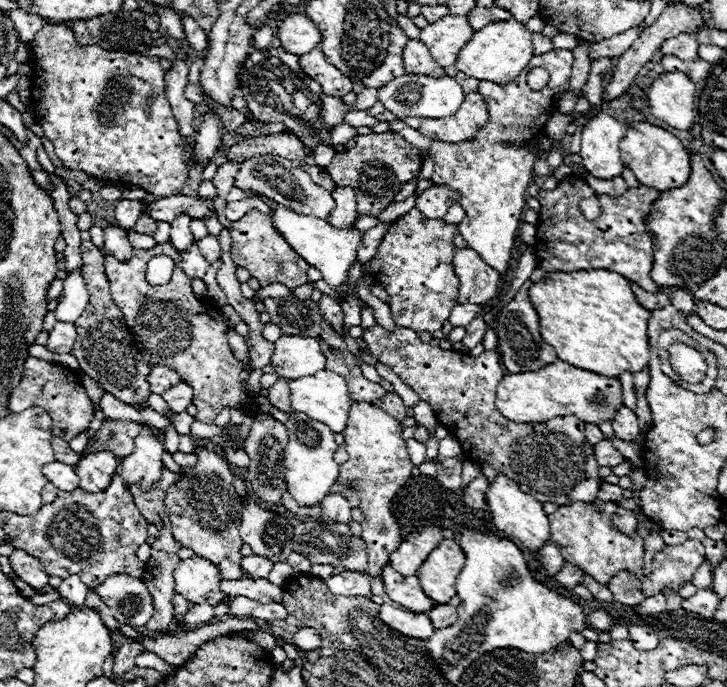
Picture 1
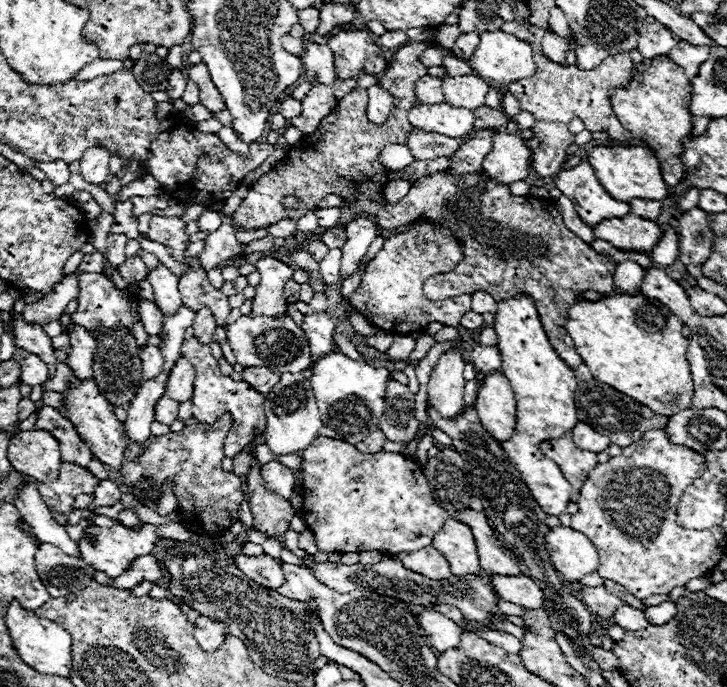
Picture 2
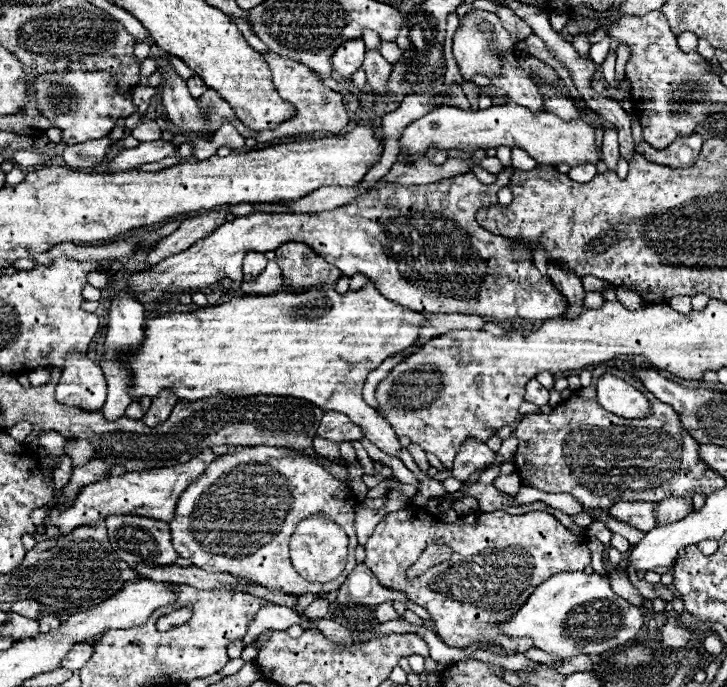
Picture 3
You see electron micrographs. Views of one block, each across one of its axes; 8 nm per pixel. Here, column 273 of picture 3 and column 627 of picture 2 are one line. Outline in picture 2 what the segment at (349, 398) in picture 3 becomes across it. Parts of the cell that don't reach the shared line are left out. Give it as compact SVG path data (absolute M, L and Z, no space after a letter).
M612 294L598 302L576 302L566 322L576 352L590 368L594 380L626 392L640 404L654 408L654 412L662 412L662 416L690 408L694 394L686 360L688 338L682 336L682 326L682 320L670 308L642 294Z

